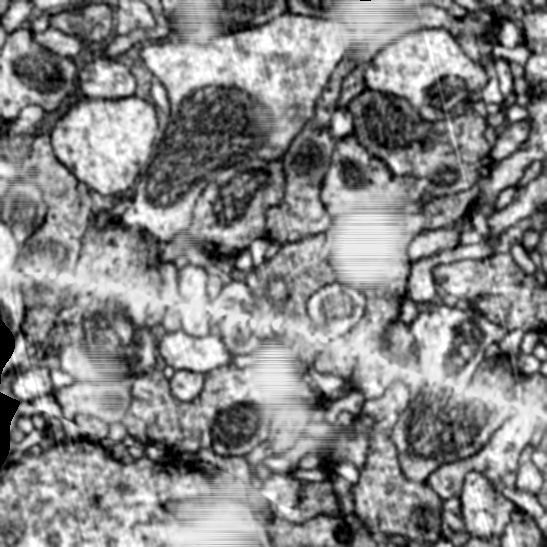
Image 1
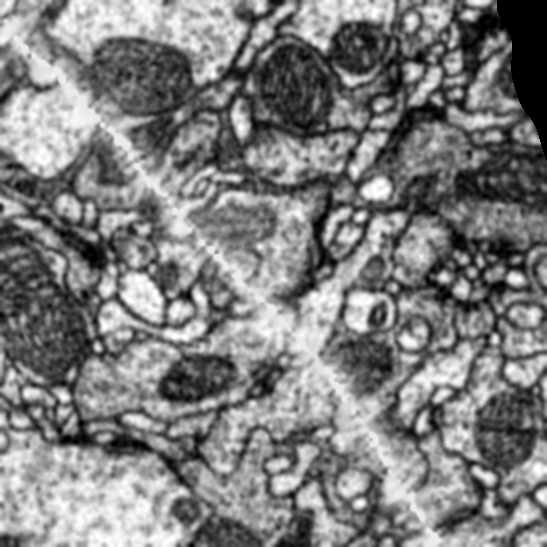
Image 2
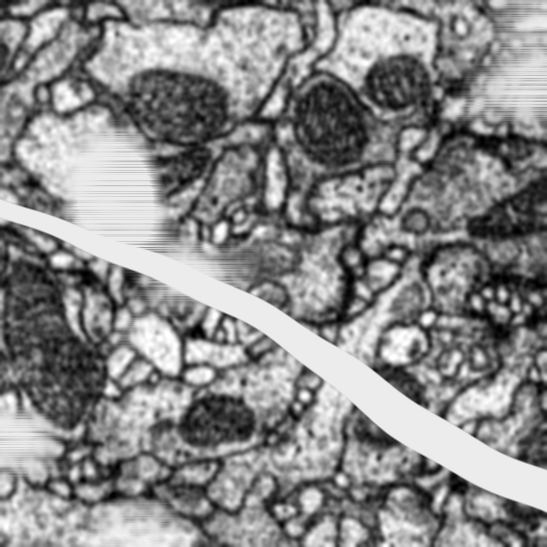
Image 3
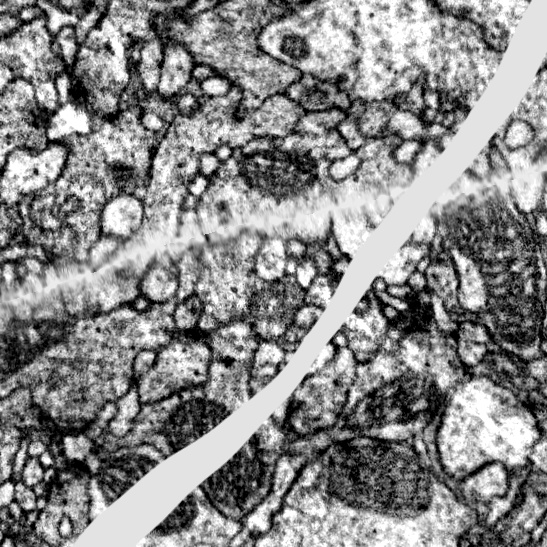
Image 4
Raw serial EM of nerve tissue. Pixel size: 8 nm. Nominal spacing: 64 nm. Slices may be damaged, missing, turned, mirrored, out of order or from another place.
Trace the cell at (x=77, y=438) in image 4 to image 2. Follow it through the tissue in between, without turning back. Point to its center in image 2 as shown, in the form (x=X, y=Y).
(x=414, y=70)

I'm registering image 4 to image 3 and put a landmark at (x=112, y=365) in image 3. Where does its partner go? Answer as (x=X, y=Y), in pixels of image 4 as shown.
(x=429, y=234)

